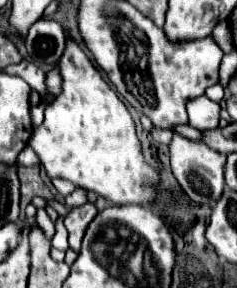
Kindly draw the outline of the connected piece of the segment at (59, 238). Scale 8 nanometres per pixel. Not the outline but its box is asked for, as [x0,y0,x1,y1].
[52,215,69,252]

